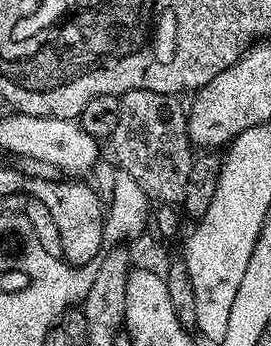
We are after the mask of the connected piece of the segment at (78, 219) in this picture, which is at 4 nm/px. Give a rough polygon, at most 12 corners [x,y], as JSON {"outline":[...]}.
{"outline":[[81,178],[35,180],[70,266],[102,255],[106,209]]}

